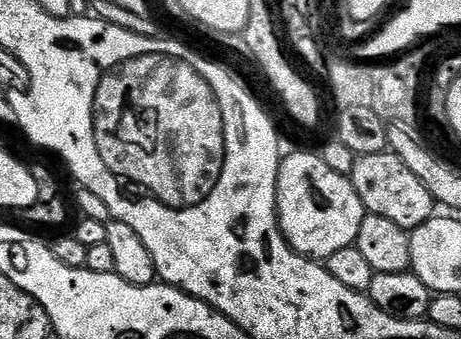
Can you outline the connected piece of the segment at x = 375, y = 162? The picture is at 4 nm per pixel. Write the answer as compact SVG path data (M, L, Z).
M394 152L357 157L350 180L368 213L391 219L403 229L416 229L437 212L438 206L433 201L430 191L426 191L422 179L418 179Z

